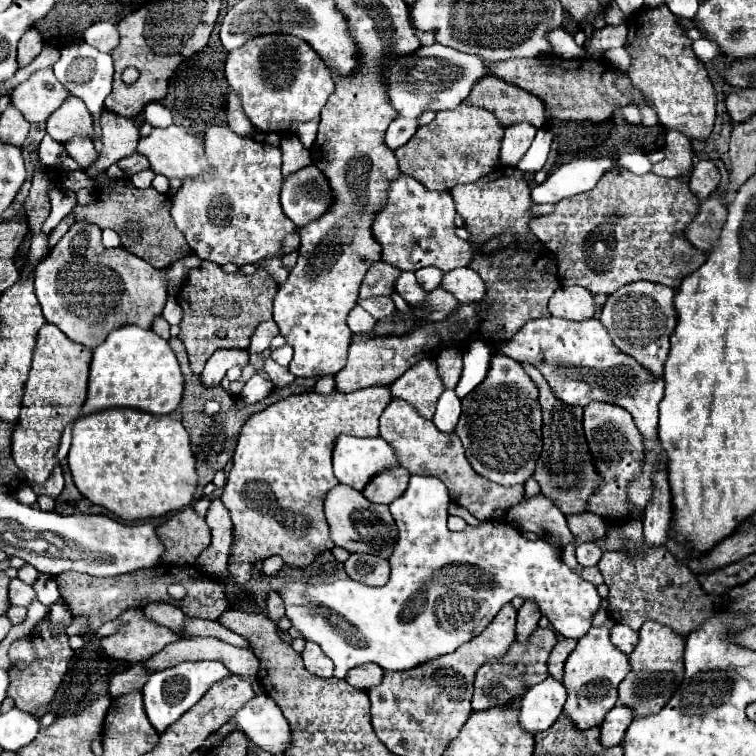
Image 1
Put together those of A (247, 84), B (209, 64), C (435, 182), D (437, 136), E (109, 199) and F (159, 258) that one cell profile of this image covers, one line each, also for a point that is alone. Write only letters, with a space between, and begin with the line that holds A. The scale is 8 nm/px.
A
B
C D
E F

